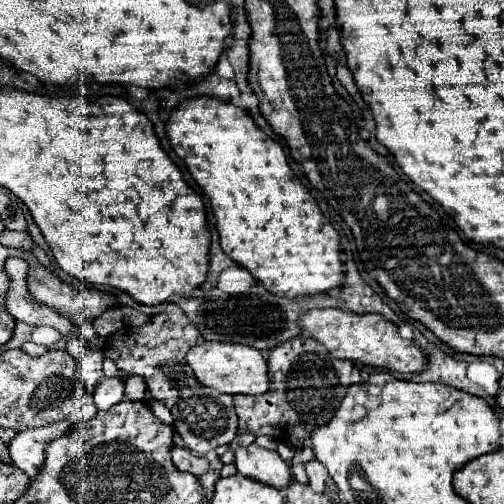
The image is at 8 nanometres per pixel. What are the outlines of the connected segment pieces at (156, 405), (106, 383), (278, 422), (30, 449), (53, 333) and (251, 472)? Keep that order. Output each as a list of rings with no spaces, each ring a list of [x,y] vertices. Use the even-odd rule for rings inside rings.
[[[147,399],[147,405],[149,405],[149,409],[151,409],[151,413],[159,419],[159,421],[163,421],[163,423],[167,423],[167,425],[171,425],[173,423],[173,417],[171,417],[171,413],[169,413],[169,409],[163,405],[163,401],[157,401],[157,399]]]
[[[101,377],[95,389],[95,405],[99,411],[109,411],[113,405],[121,403],[125,397],[125,383],[119,377]]]
[[[293,337],[279,343],[269,351],[269,391],[263,395],[235,395],[235,411],[239,415],[237,433],[269,435],[279,443],[295,449],[309,447],[309,433],[313,425],[323,425],[333,417],[341,397],[345,395],[343,385],[361,383],[359,369],[353,361],[331,357],[323,345],[307,337]]]
[[[59,421],[39,429],[19,431],[9,443],[9,453],[13,463],[29,477],[35,477],[39,473],[39,467],[43,465],[45,459],[43,453],[49,441],[64,435],[70,427],[71,421]]]
[[[35,327],[33,333],[31,333],[31,341],[39,343],[39,345],[47,345],[51,347],[63,336],[52,327]]]
[[[255,445],[235,451],[235,467],[243,477],[251,477],[275,489],[287,489],[293,483],[293,473],[287,461],[277,451],[267,451]]]

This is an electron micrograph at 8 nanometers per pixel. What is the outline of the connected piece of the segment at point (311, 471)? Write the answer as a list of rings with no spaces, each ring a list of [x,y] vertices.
[[[313,459],[305,464],[305,470],[309,476],[311,489],[316,493],[323,492],[326,477],[329,476],[326,468],[316,459]]]

